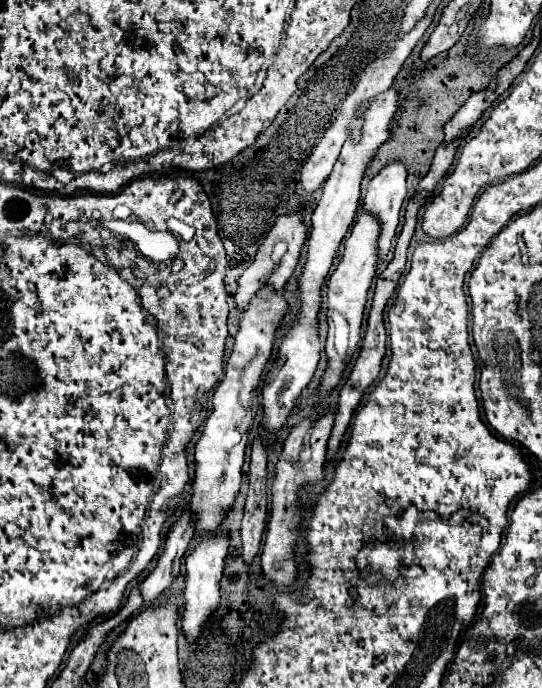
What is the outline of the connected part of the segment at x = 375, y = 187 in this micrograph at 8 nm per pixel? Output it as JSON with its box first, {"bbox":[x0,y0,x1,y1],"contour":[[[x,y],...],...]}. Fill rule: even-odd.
{"bbox":[364,160,406,260],"contour":[[[400,160],[388,162],[368,184],[364,196],[364,210],[378,216],[382,222],[380,236],[380,260],[386,258],[390,242],[398,228],[400,208],[406,198],[406,166]]]}

